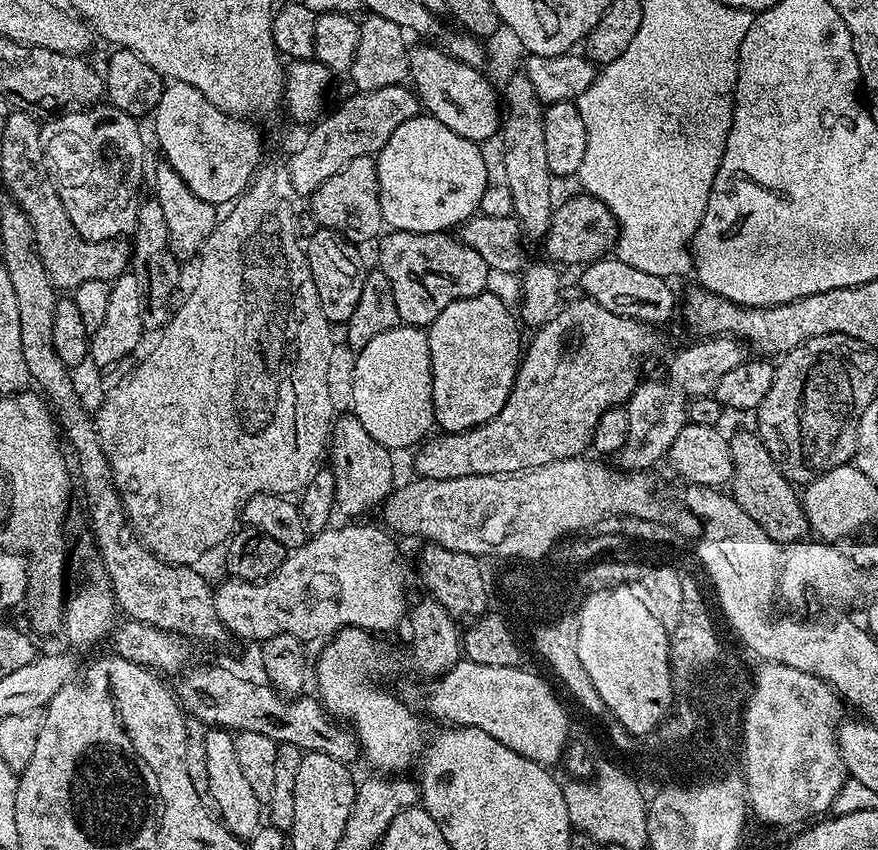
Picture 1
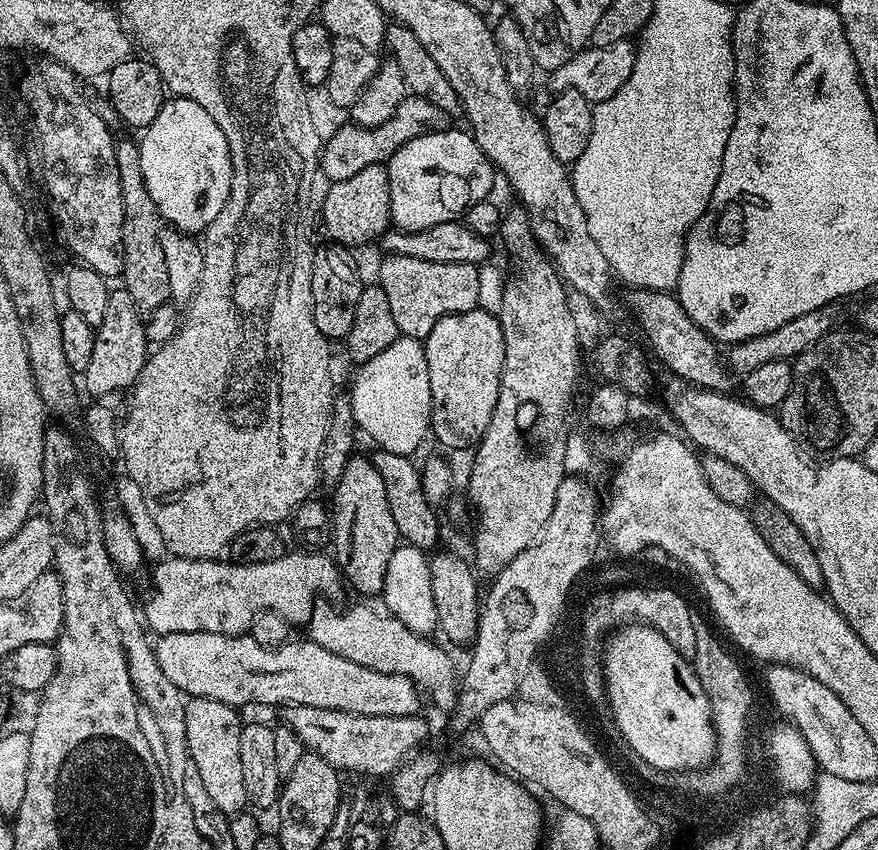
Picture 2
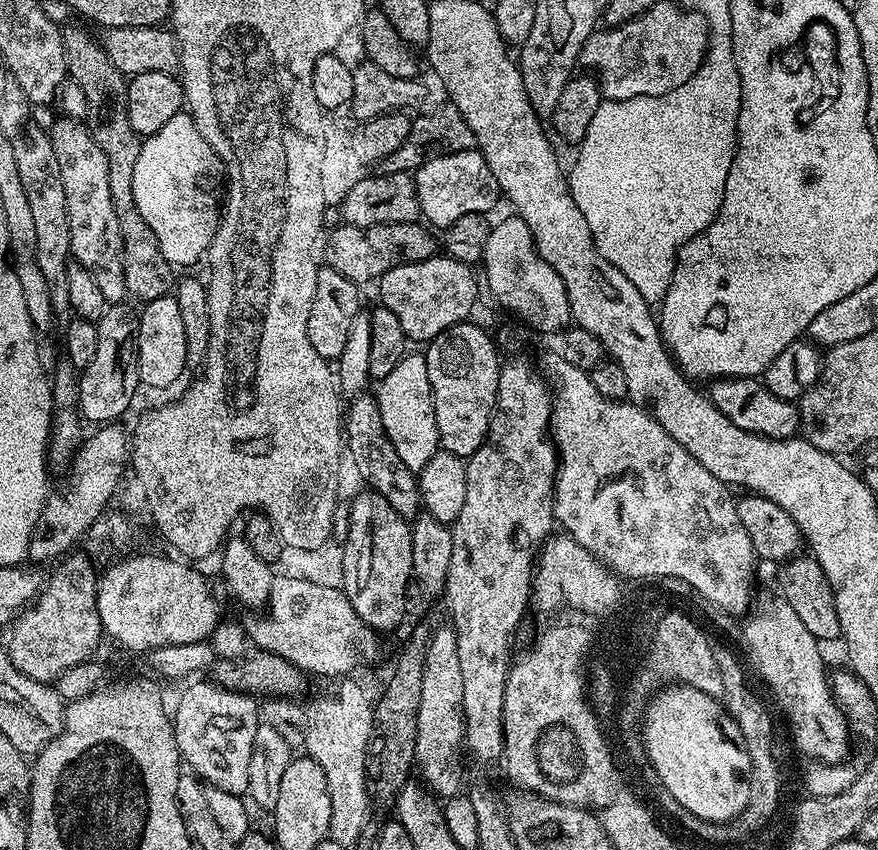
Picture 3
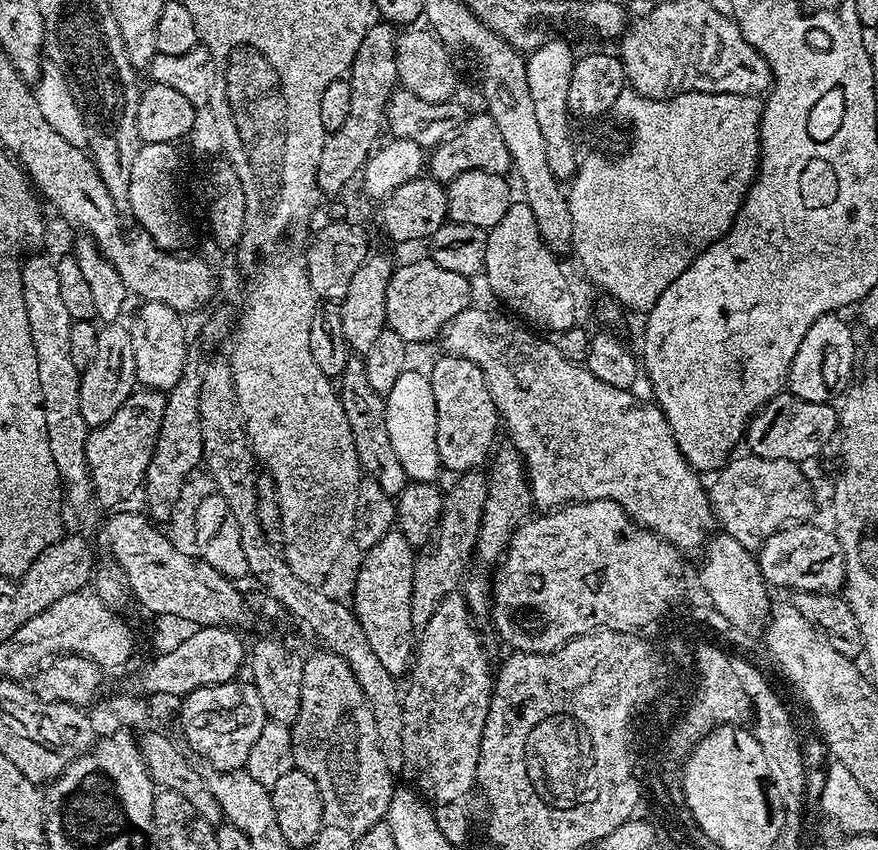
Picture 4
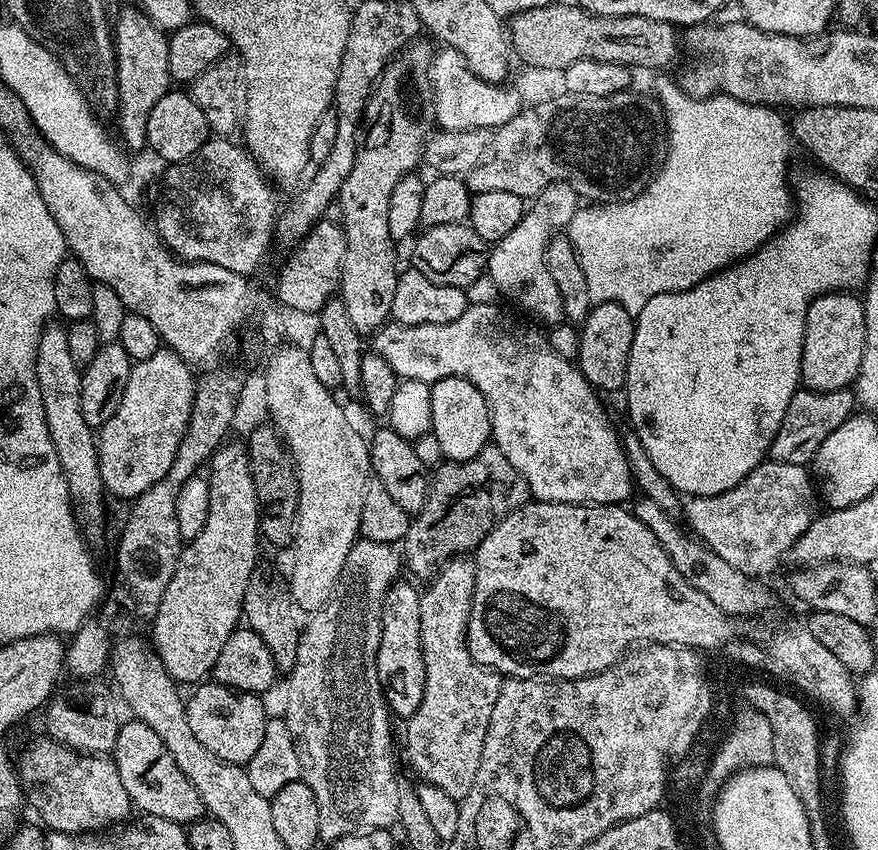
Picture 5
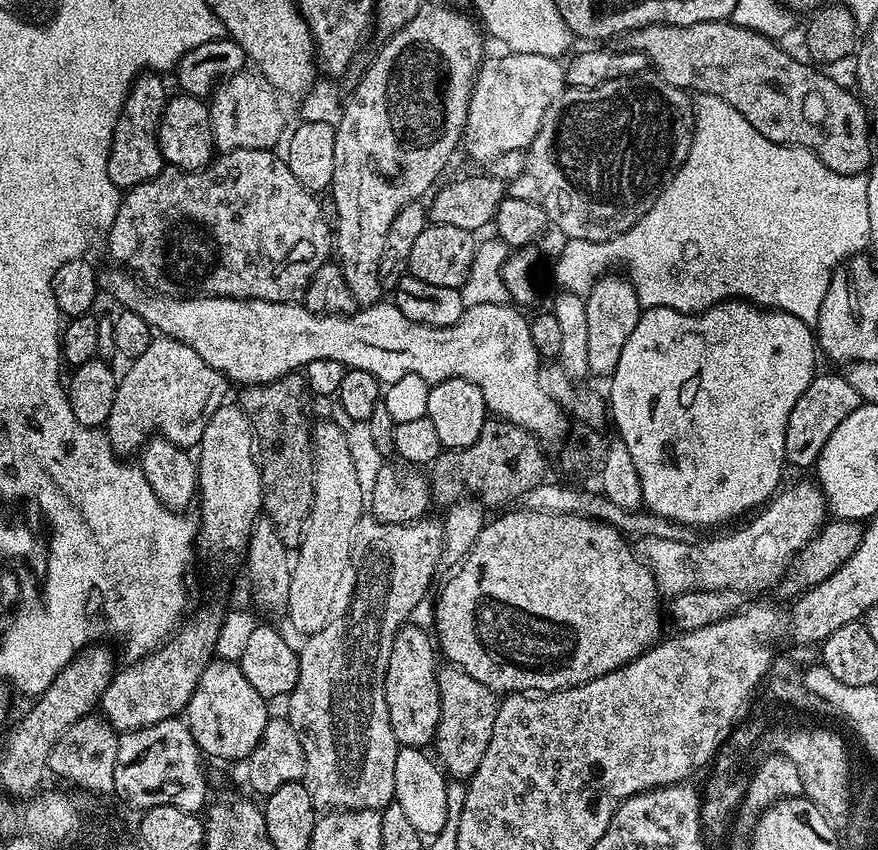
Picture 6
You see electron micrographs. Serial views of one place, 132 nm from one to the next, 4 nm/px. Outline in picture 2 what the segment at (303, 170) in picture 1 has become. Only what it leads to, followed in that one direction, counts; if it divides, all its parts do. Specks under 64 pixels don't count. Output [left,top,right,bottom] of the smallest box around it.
[318,94,449,182]

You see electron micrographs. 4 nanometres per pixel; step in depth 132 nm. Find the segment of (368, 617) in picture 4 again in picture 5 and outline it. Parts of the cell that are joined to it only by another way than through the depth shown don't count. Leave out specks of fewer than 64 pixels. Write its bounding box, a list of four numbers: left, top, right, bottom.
[376,582,426,718]

